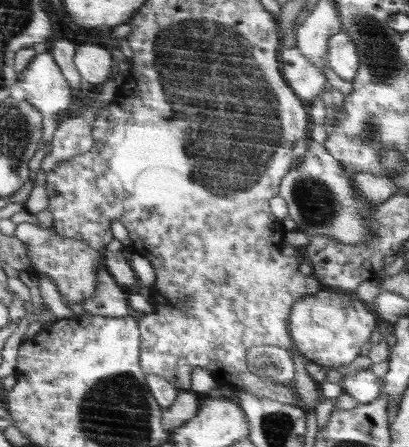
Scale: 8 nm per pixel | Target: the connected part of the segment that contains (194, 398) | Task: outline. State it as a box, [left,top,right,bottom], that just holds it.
[162,391,201,431]

